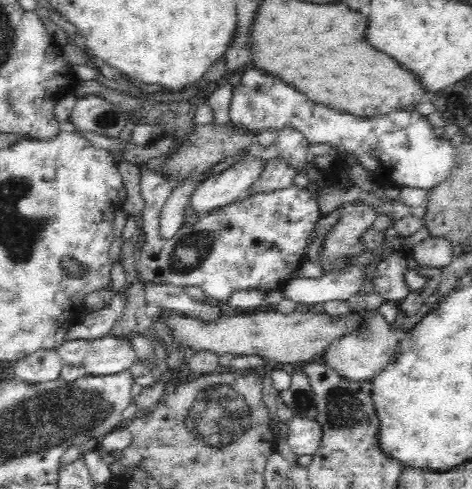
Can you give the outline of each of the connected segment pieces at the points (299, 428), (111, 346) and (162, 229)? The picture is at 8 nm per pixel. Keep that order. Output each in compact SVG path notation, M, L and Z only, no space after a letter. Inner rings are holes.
M295 417L288 424L286 442L297 456L314 455L323 438L323 429L317 420Z
M108 334L91 341L81 366L89 376L108 376L128 372L136 360L128 338Z
M189 181L176 186L167 196L159 214L159 237L166 242L184 225L184 211L189 206L191 194L201 182Z

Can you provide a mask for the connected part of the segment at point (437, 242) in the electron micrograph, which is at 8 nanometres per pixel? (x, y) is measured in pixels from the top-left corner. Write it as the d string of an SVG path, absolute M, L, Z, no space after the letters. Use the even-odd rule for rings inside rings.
M428 236L412 247L417 264L428 268L446 268L455 260L453 243L442 237Z

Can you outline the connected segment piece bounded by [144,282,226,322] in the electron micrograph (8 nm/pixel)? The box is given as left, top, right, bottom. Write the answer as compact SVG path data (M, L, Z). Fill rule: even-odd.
M146 282L144 290L145 301L151 311L174 311L184 318L195 318L200 322L218 322L226 313L219 307L194 301L181 286Z

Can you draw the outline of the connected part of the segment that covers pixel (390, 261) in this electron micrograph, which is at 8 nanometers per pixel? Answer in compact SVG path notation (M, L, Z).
M400 254L386 255L369 276L374 293L379 294L386 301L400 302L409 292L404 282L404 273L407 269L407 258Z

